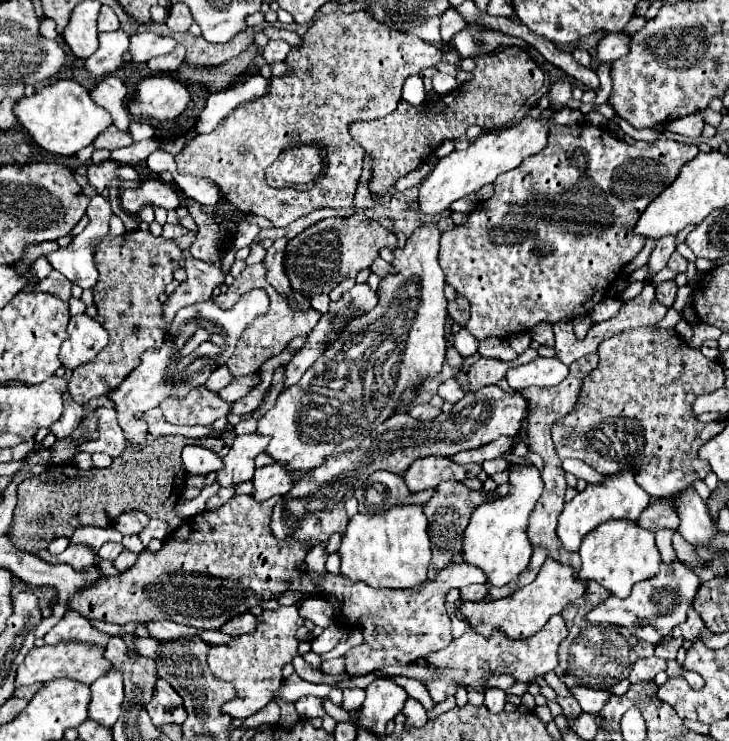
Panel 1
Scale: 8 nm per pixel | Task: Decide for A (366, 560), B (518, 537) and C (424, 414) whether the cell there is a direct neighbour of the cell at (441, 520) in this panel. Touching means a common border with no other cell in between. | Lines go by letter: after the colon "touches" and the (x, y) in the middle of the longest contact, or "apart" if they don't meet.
A: touches (429, 564)
B: touches (468, 523)
C: apart

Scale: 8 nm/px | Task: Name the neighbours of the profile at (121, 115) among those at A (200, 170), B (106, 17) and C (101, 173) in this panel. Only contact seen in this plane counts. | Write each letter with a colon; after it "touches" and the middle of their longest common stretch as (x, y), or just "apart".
A: apart
B: apart
C: apart

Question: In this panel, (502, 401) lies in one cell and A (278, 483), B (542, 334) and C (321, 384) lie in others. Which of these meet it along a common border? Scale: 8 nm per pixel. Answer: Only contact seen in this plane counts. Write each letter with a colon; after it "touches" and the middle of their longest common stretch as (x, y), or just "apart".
A: touches (292, 485)
B: apart
C: touches (351, 450)

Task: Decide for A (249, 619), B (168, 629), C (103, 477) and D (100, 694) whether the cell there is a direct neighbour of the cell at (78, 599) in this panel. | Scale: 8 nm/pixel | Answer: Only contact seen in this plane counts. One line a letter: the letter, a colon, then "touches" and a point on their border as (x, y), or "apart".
A: touches (233, 618)
B: touches (175, 622)
C: touches (177, 526)
D: apart

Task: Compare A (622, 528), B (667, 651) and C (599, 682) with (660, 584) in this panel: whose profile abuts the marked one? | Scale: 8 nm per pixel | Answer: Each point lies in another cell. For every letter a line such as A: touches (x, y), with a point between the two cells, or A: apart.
A: touches (636, 582)
B: touches (661, 640)
C: touches (621, 627)

